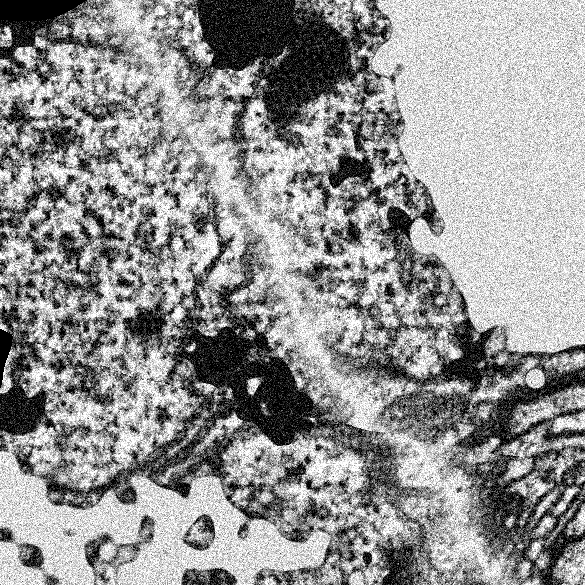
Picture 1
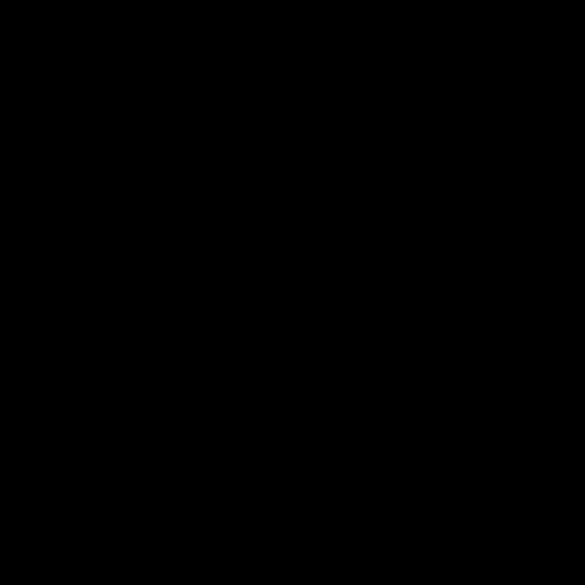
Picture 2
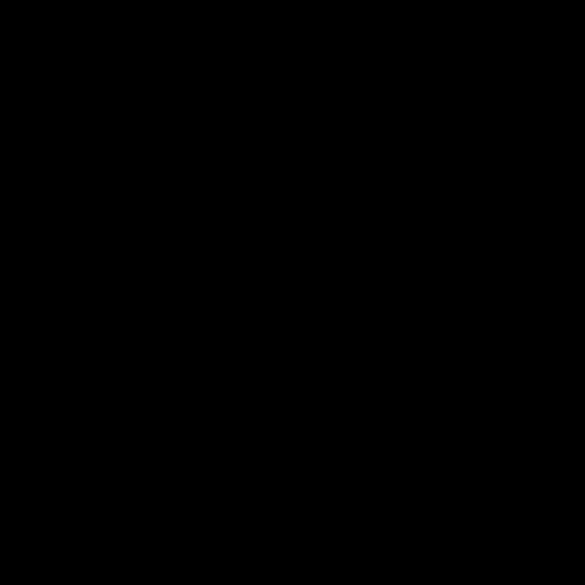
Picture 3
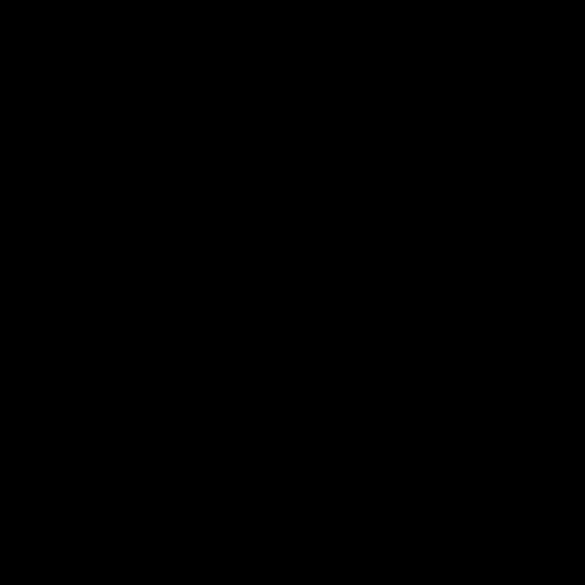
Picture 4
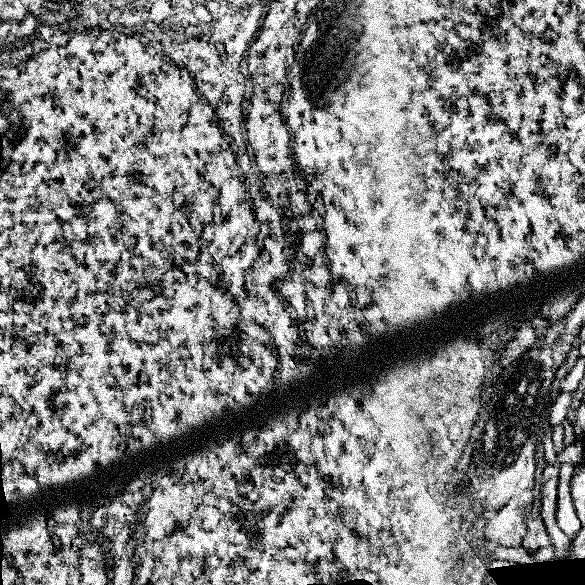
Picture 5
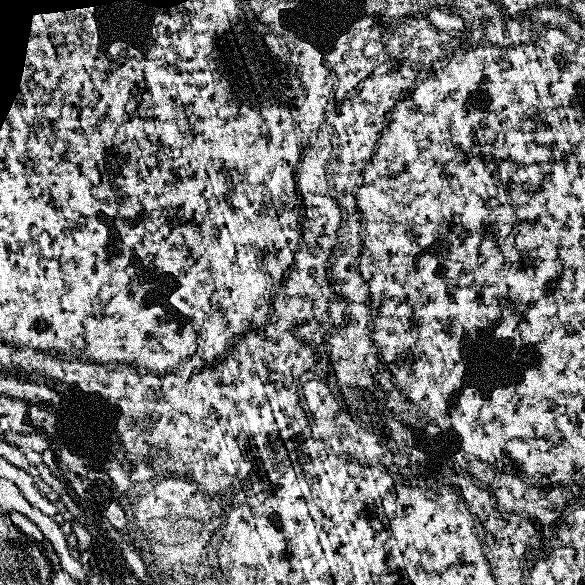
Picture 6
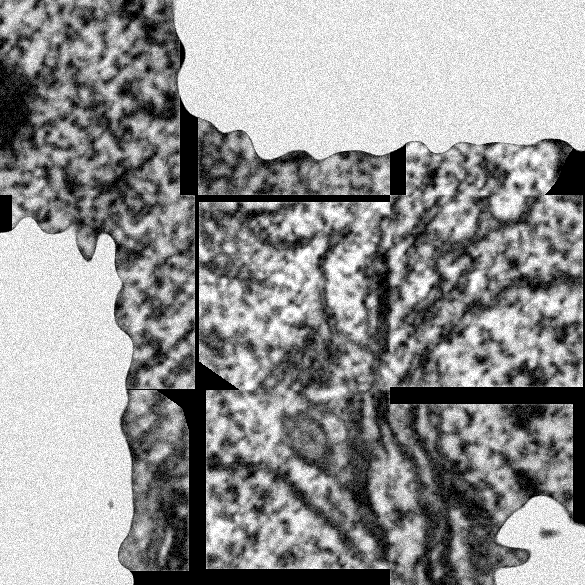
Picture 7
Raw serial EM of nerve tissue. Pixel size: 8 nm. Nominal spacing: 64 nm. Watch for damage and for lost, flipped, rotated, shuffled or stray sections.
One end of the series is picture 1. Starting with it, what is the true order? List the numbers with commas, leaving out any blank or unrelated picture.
1, 5, 7, 6

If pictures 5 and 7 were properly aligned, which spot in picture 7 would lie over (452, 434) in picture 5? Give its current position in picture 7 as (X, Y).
(139, 524)

